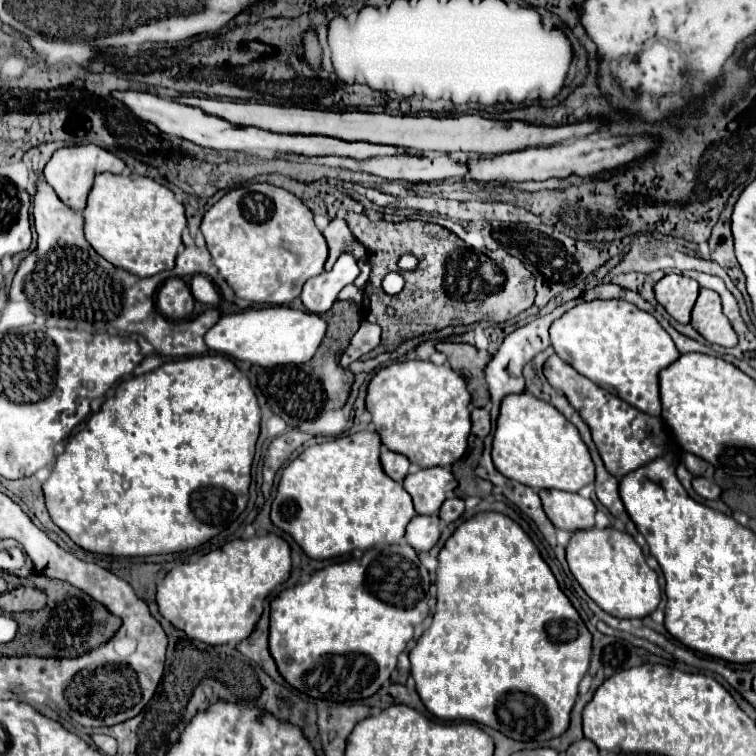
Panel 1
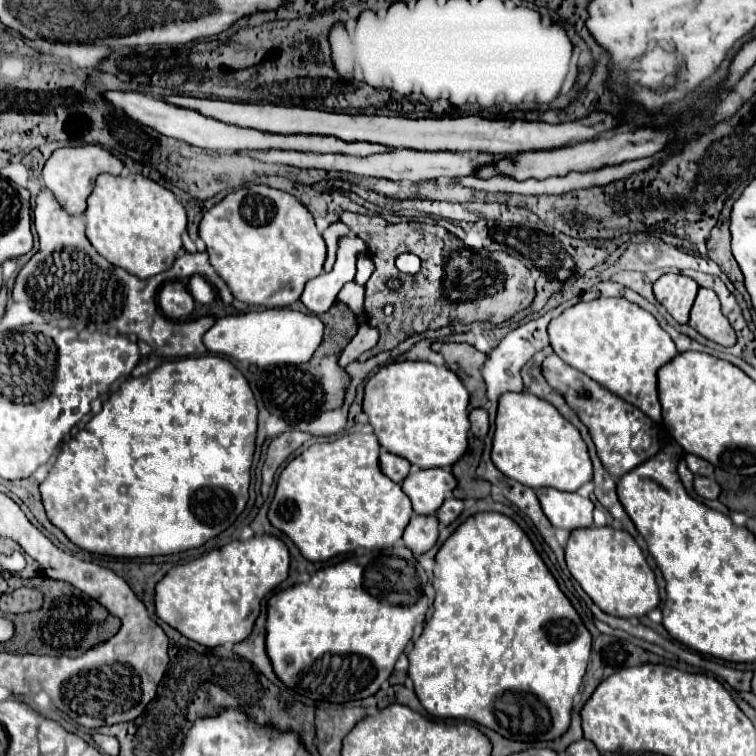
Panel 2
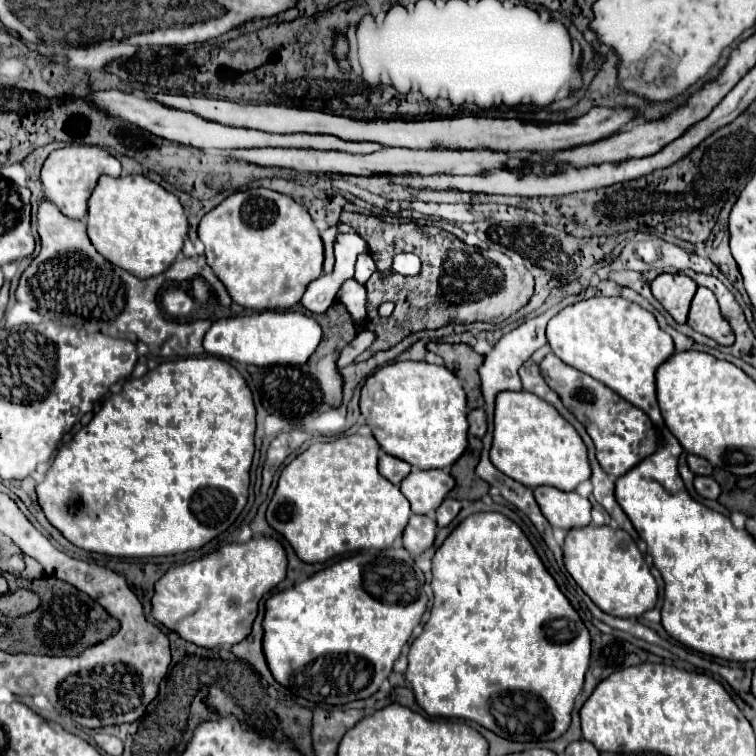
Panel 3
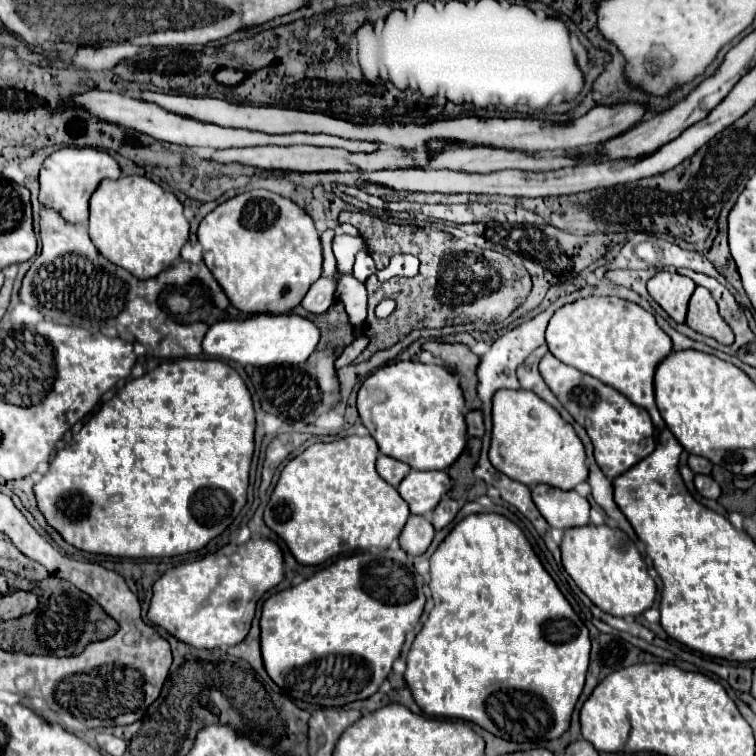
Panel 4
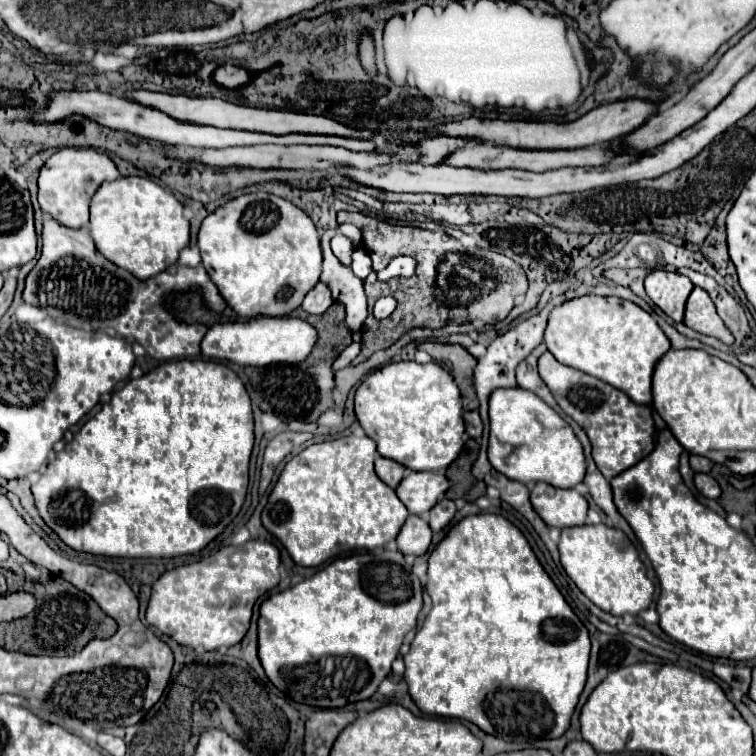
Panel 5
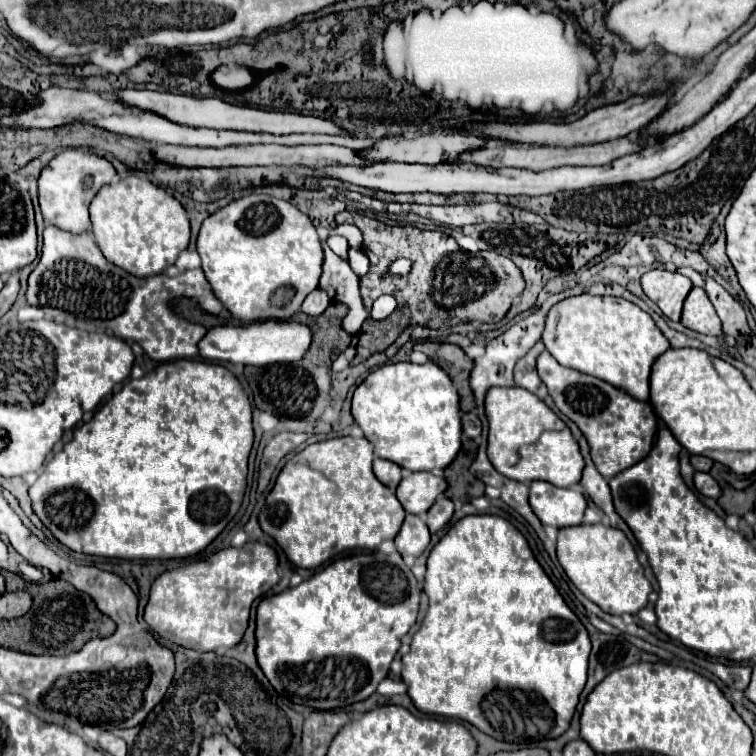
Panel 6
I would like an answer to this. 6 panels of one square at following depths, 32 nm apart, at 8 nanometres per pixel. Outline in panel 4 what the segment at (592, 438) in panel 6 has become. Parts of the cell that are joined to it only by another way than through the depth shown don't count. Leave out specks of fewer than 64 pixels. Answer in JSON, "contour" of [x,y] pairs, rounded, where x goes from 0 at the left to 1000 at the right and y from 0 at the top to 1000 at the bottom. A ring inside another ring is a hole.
{"contour":[[[722,468],[714,476],[714,495],[725,513],[738,524],[743,537],[770,561],[786,587],[786,606],[804,632],[815,632],[833,622],[839,614],[860,603],[868,593],[865,561],[852,540],[839,537],[828,524],[802,511],[799,505],[743,481],[733,468]]]}

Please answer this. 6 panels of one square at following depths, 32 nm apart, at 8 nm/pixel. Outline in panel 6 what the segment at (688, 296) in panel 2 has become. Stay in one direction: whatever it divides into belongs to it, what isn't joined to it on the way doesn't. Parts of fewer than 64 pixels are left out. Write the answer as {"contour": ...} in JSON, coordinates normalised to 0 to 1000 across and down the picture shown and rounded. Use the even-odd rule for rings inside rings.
{"contour":[[[860,357],[849,365],[849,381],[854,392],[892,426],[902,418],[902,402],[915,384],[915,373],[897,362],[884,357]]]}

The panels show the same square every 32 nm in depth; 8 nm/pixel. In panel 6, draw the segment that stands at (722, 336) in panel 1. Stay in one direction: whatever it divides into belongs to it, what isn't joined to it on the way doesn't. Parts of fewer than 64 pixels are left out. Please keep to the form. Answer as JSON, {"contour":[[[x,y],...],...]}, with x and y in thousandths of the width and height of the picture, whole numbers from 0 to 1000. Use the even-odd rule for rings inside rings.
{"contour":[[[915,381],[905,399],[902,413],[902,429],[913,437],[921,437],[926,442],[937,444],[958,444],[952,421],[937,394],[937,389],[929,381]]]}

